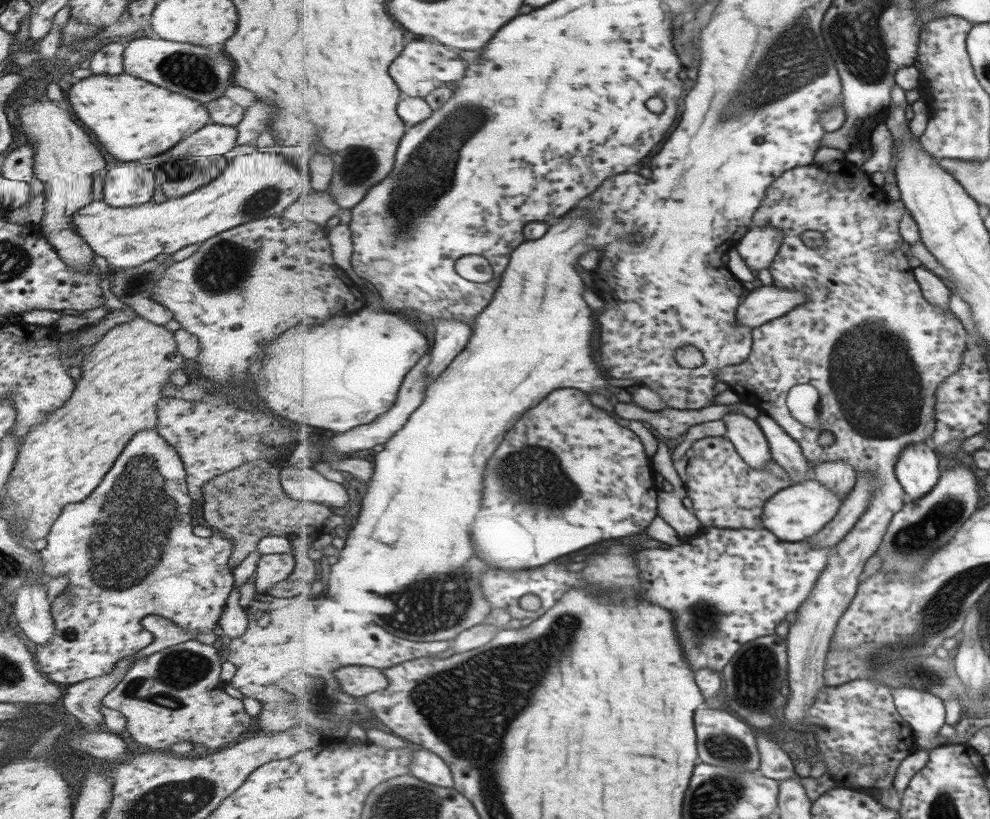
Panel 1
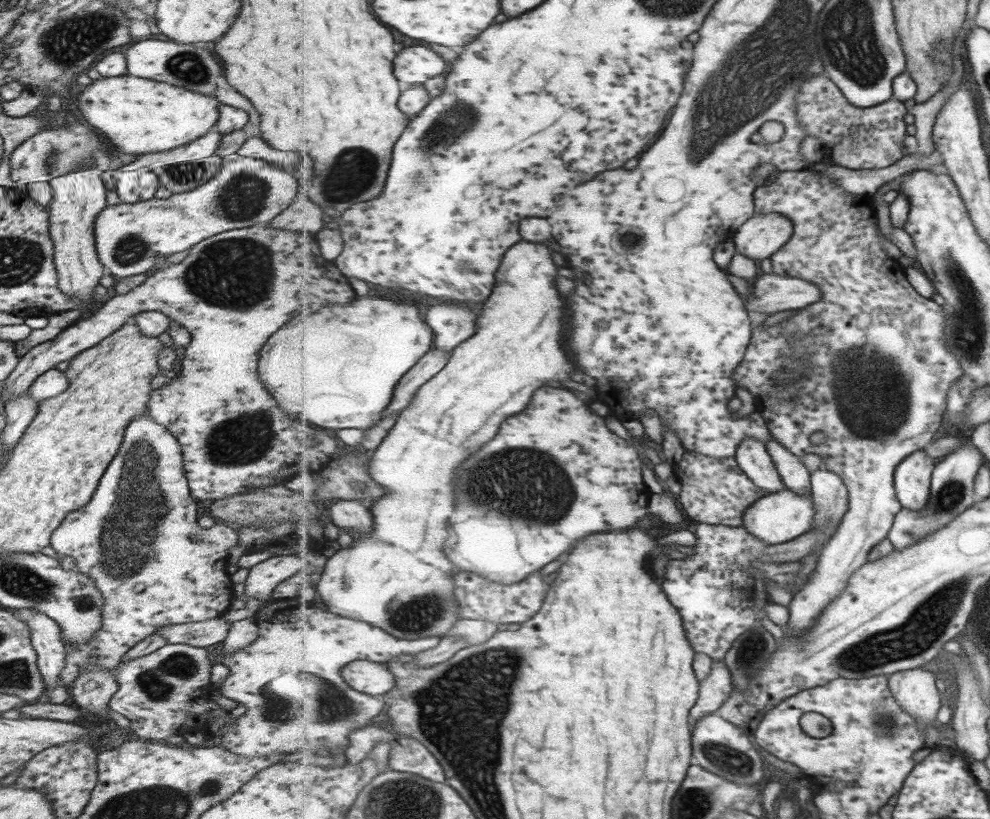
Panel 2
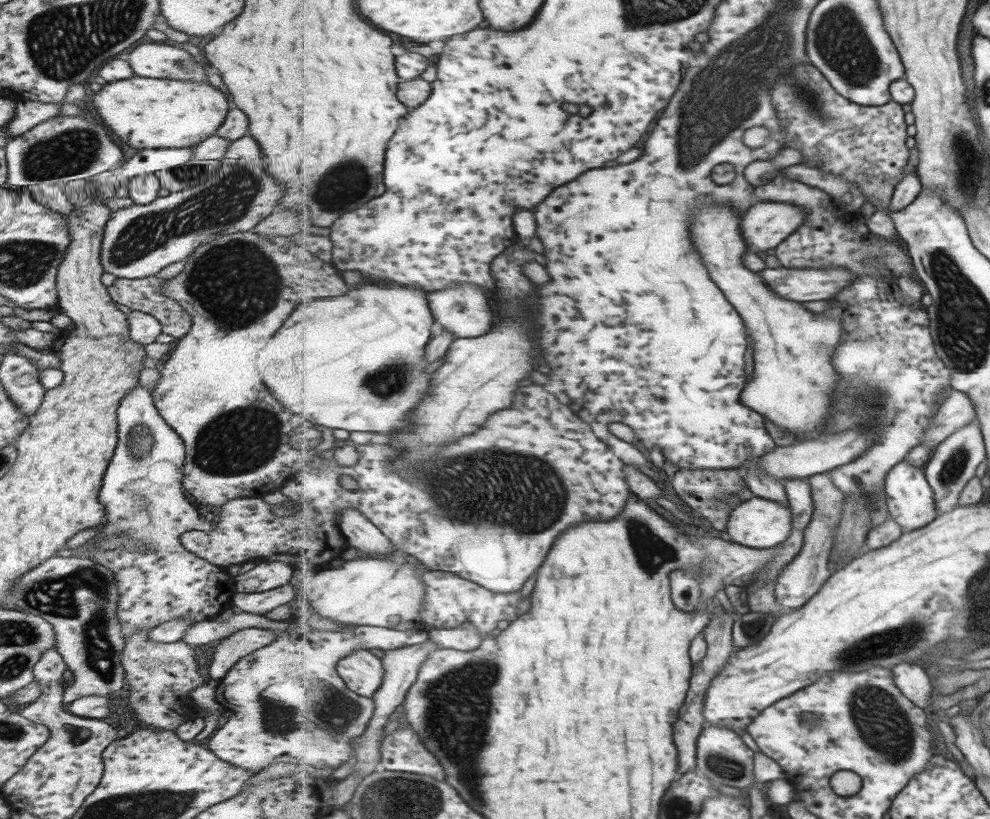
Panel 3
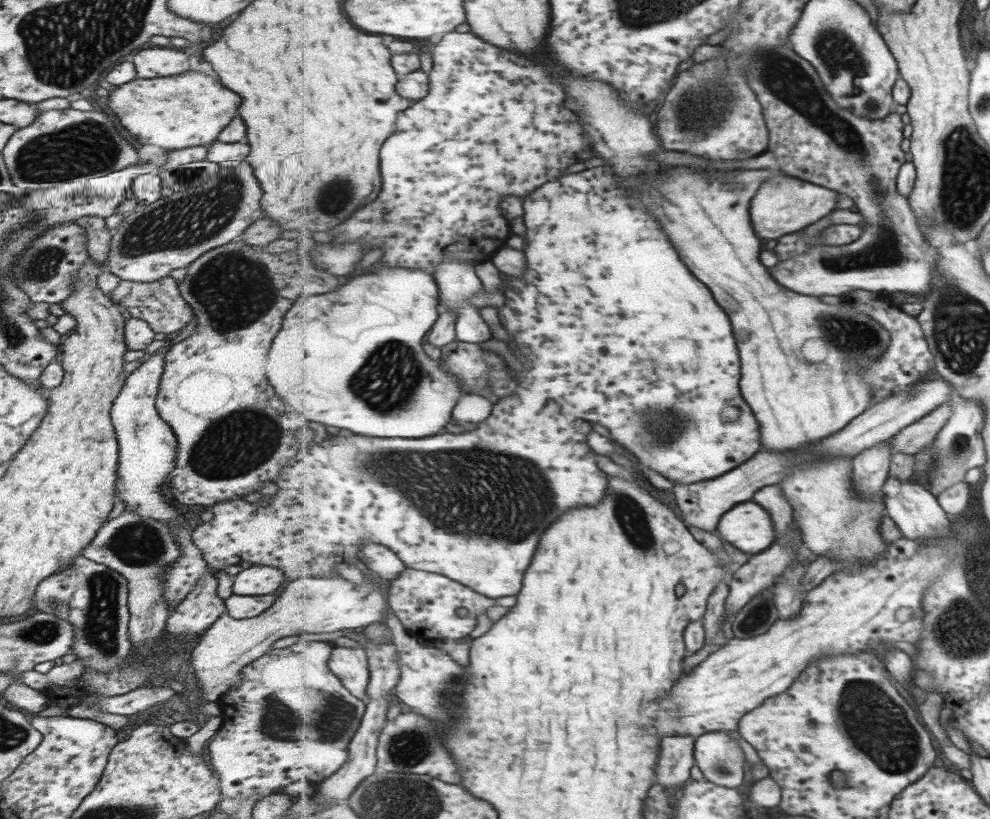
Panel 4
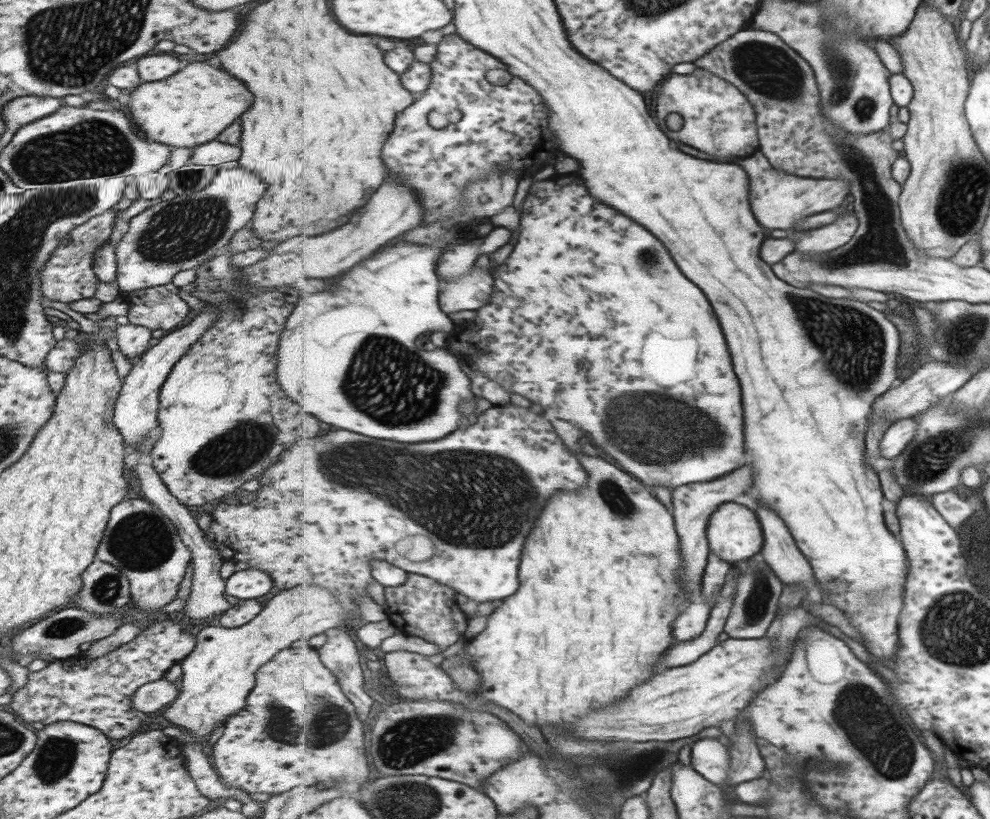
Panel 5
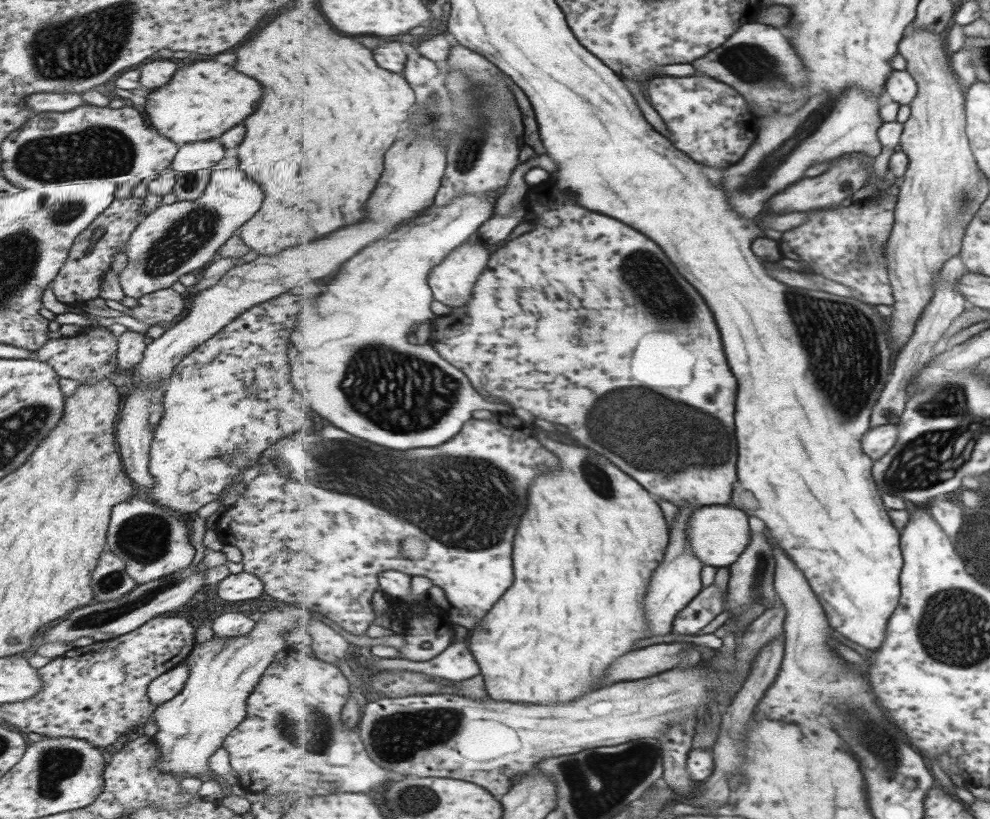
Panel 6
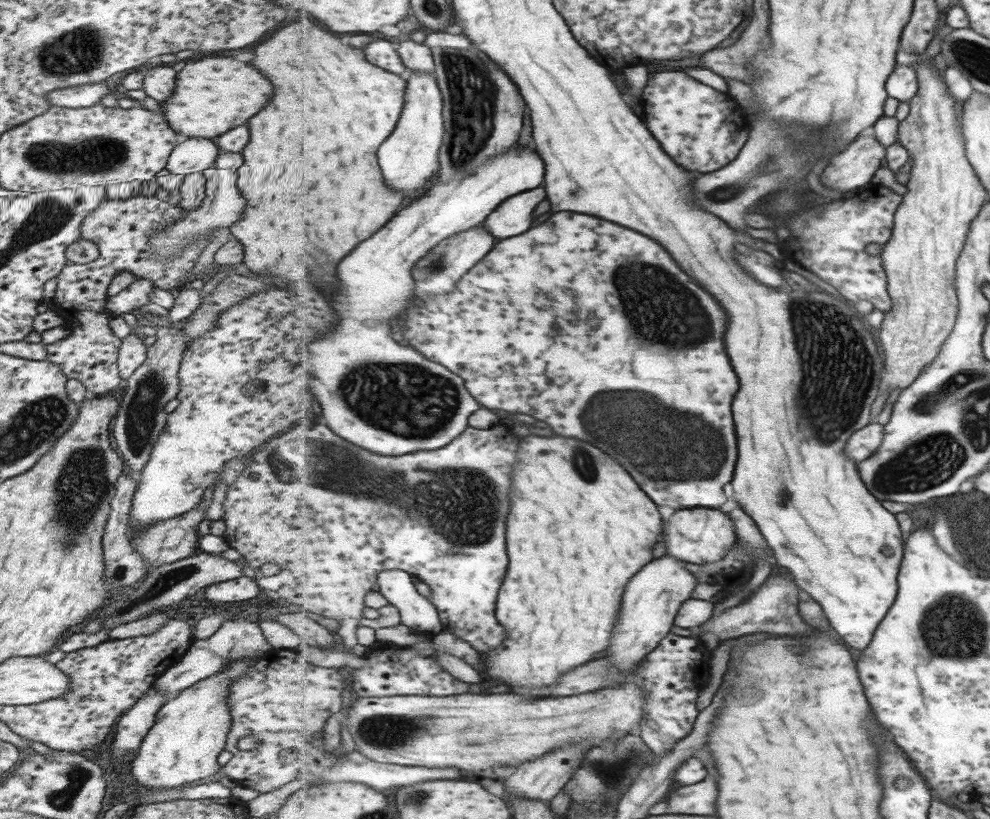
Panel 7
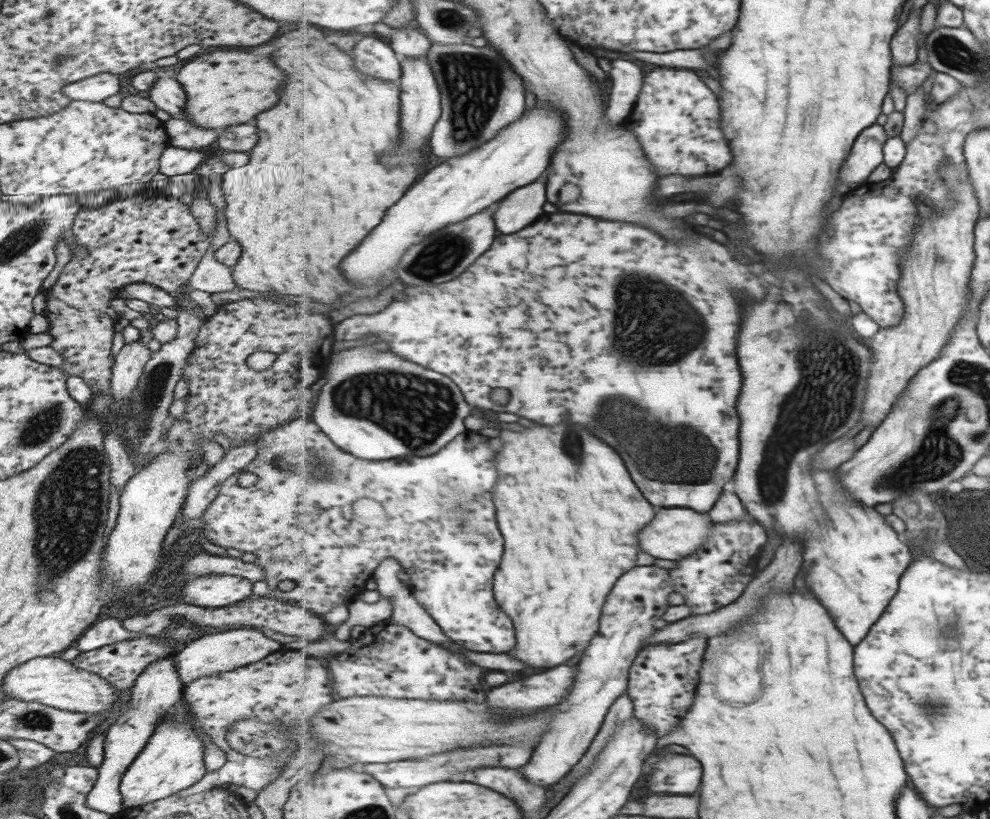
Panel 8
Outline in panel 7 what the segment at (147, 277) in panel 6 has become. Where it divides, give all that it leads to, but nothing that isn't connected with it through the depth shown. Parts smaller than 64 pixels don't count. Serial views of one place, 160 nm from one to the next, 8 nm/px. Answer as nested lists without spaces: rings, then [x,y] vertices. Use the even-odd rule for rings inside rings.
[[[213,166],[202,170],[201,174],[206,178],[204,184],[205,196],[193,210],[182,209],[180,217],[173,221],[159,235],[151,235],[148,245],[151,251],[155,251],[158,260],[164,260],[175,253],[181,253],[194,238],[208,238],[214,228],[229,228],[242,217],[245,206],[243,195],[236,185],[236,169],[219,169]],[[135,277],[124,290],[114,296],[108,296],[104,307],[114,316],[129,312],[130,309],[140,309],[148,303],[148,294],[154,287],[149,279]]]

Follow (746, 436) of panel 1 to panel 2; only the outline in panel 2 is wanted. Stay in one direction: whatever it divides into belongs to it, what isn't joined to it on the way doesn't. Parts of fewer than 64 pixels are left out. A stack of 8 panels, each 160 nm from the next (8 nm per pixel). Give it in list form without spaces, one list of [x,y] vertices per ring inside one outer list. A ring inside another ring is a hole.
[[[749,437],[741,441],[735,458],[741,470],[745,471],[761,490],[775,494],[786,488],[768,447],[759,439]]]

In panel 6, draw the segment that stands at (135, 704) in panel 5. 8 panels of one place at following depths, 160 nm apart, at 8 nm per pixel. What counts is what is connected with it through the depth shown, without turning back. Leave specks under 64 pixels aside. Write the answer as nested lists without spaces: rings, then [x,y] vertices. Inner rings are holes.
[[[184,661],[175,668],[160,674],[146,686],[146,695],[153,706],[163,704],[173,698],[182,688],[188,675]]]

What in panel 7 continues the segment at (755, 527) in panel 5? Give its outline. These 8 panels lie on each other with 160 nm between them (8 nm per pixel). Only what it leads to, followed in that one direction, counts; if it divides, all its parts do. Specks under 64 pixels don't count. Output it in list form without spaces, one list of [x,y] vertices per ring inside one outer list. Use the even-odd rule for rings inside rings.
[[[684,509],[675,512],[665,526],[661,541],[665,540],[666,554],[685,562],[703,565],[726,558],[736,542],[738,532],[729,514],[719,509]]]

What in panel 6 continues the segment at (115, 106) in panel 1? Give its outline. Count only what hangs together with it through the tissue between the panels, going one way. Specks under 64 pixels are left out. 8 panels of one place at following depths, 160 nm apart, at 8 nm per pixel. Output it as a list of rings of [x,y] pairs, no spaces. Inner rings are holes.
[[[211,60],[195,62],[185,68],[179,68],[171,80],[147,94],[145,116],[151,126],[171,142],[199,142],[221,136],[227,128],[239,124],[249,116],[261,98],[259,84],[253,78],[247,78],[235,72],[231,66],[223,66]]]

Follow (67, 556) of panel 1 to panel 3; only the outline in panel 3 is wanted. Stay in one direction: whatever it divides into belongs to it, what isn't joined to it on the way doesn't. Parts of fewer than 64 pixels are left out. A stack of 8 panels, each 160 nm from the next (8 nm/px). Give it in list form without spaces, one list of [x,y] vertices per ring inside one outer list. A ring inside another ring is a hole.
[[[140,384],[134,386],[123,396],[116,408],[118,439],[114,449],[115,454],[109,460],[109,466],[103,474],[98,493],[98,501],[103,505],[103,511],[105,511],[105,526],[99,529],[98,534],[83,544],[89,559],[108,568],[113,573],[118,593],[115,612],[124,641],[130,634],[138,630],[148,630],[174,618],[194,618],[194,620],[199,621],[215,618],[229,607],[230,598],[234,593],[233,580],[224,568],[219,568],[195,556],[180,542],[180,536],[184,532],[211,530],[214,528],[214,523],[200,520],[195,508],[183,495],[181,470],[185,456],[184,446],[175,431],[171,430],[159,416],[152,403],[151,390],[152,387],[141,386]],[[117,532],[124,532],[130,538],[142,542],[144,546],[148,546],[148,551],[140,553],[127,549],[105,550],[96,545],[100,538]]]

